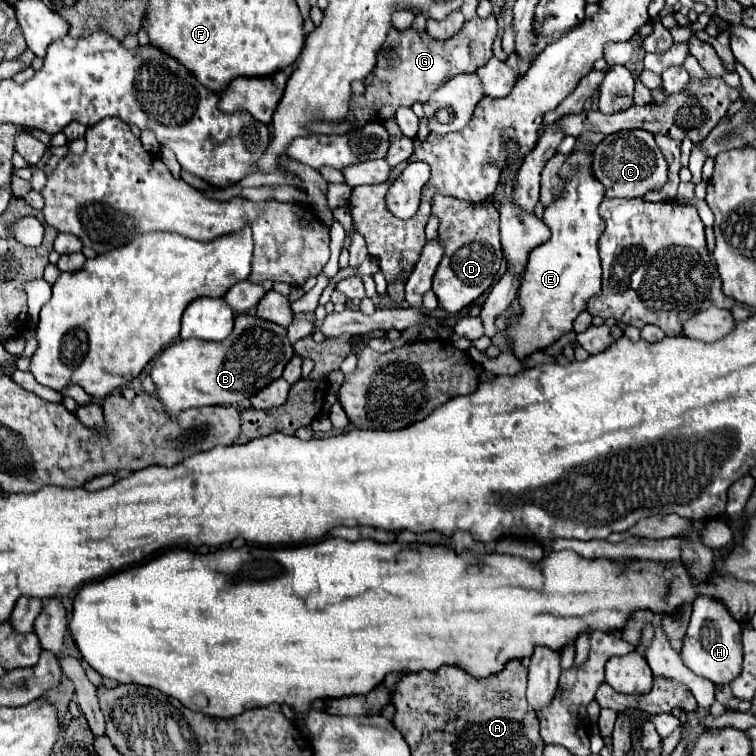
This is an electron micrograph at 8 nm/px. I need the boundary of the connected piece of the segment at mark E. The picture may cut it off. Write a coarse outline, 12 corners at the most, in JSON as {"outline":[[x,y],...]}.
{"outline":[[584,148],[562,166],[552,236],[528,256],[520,362],[570,332],[600,294],[598,204]]}

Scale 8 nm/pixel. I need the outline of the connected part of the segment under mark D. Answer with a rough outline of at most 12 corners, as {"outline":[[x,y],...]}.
{"outline":[[438,194],[432,290],[456,314],[496,280],[498,210]]}

